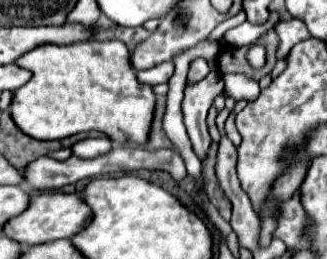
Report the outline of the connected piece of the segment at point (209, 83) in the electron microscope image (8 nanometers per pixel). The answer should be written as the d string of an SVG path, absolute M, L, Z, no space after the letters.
M210 73L200 83L184 89L184 101L182 101L184 125L186 125L188 137L192 141L192 149L200 157L200 161L206 159L208 147L212 143L208 127L206 127L206 115L208 115L208 109L210 109L214 97L220 95L222 87L224 87L222 75Z

